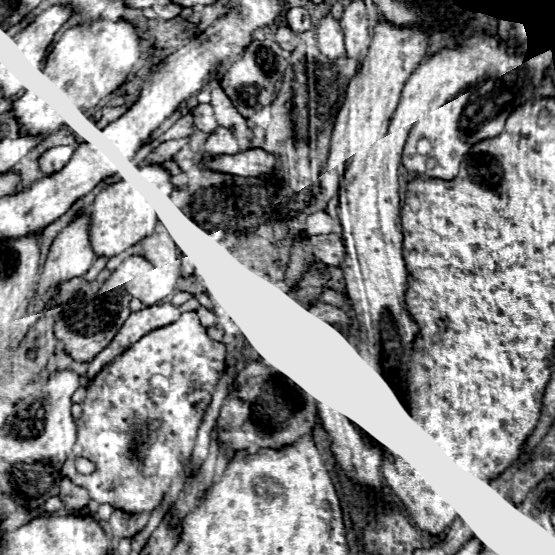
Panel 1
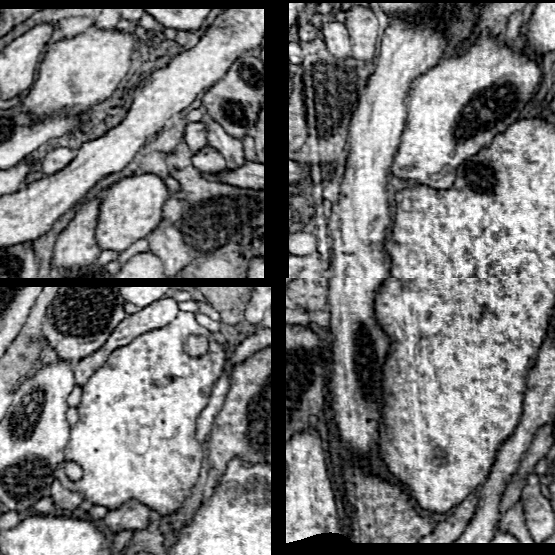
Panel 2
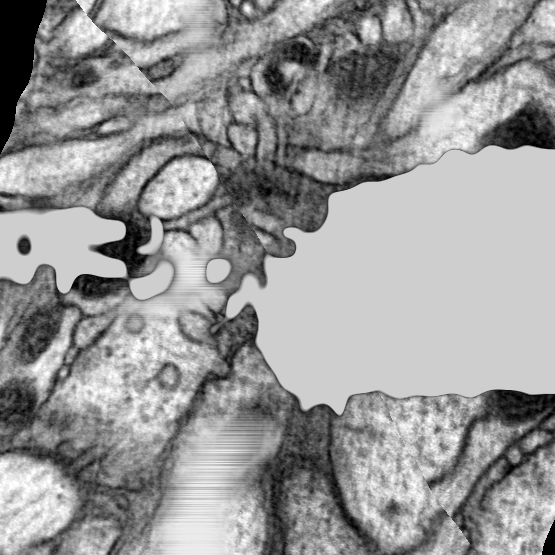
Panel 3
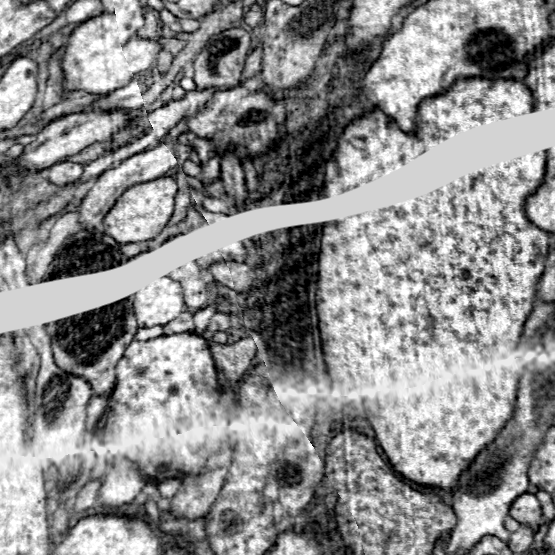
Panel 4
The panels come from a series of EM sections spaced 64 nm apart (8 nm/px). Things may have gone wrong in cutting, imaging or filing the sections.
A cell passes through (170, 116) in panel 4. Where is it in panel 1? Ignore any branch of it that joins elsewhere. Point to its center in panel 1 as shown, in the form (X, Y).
(71, 255)

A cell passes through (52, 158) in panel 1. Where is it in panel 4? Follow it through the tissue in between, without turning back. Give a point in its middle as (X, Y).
(63, 174)

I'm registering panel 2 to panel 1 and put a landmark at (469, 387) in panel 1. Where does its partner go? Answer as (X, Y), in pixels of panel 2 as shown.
(448, 397)

